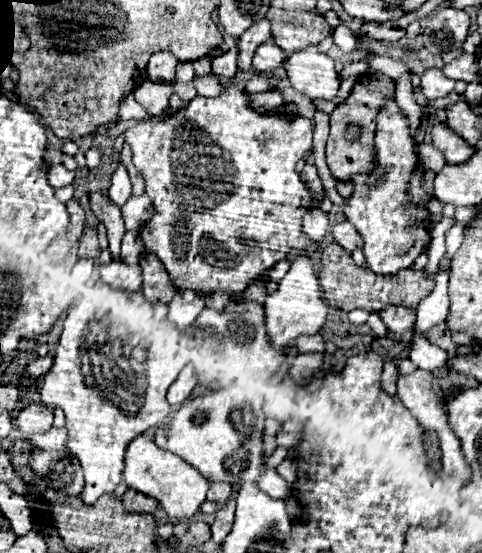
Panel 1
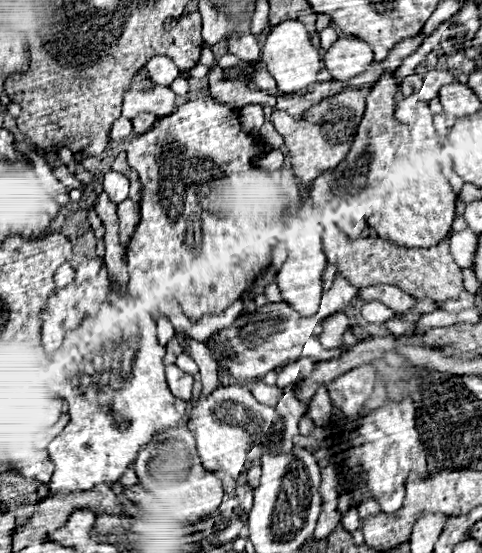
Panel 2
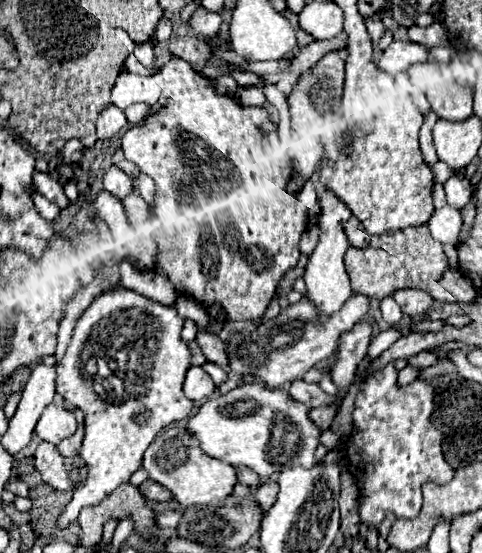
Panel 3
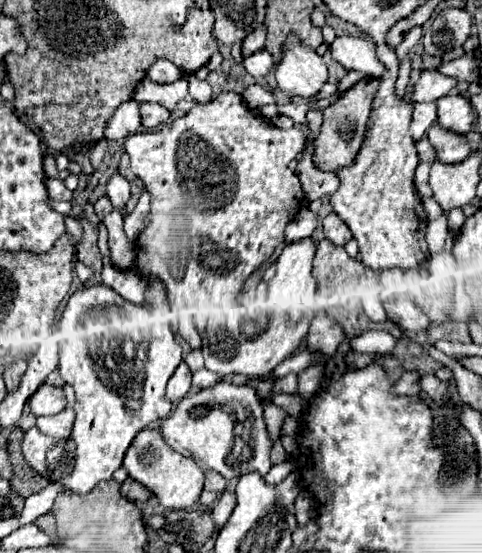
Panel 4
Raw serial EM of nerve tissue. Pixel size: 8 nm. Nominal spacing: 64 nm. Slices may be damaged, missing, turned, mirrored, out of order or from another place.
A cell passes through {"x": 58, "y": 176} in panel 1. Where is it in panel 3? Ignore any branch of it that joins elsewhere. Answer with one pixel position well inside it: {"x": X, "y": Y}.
{"x": 52, "y": 189}

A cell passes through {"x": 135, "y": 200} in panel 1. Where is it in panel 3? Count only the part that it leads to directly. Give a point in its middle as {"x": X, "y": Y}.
{"x": 143, "y": 184}

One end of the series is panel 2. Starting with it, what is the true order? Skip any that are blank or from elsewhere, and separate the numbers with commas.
2, 3, 4, 1

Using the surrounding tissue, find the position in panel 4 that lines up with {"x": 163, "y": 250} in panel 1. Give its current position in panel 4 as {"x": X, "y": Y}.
{"x": 161, "y": 264}

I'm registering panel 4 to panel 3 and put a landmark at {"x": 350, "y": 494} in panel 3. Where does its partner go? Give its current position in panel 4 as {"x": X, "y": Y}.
{"x": 314, "y": 509}

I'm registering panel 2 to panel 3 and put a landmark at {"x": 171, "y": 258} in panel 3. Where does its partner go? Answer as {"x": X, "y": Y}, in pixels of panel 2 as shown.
{"x": 141, "y": 272}

